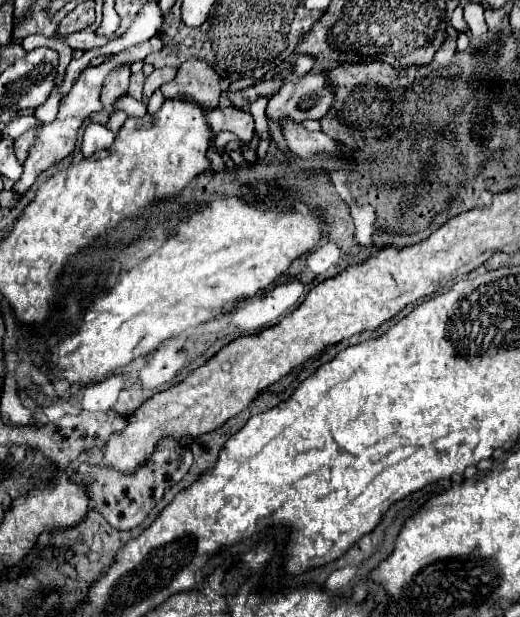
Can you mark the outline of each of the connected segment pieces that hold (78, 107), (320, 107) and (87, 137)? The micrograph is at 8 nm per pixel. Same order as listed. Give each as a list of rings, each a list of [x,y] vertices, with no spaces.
[[[155,35],[155,37],[151,37],[149,41],[143,41],[143,43],[139,43],[139,45],[133,45],[133,47],[129,47],[129,49],[121,51],[121,53],[109,55],[109,57],[107,57],[101,65],[97,65],[97,67],[89,67],[89,69],[73,83],[71,91],[61,99],[57,119],[55,119],[53,123],[45,125],[45,127],[39,131],[37,143],[31,147],[29,157],[27,157],[27,161],[23,163],[23,175],[21,175],[21,179],[15,183],[13,191],[23,195],[23,193],[35,183],[35,179],[37,179],[43,171],[47,171],[49,167],[53,167],[55,163],[59,163],[61,159],[65,159],[67,155],[71,155],[71,151],[75,149],[75,143],[77,143],[77,131],[79,131],[79,127],[85,123],[85,119],[89,119],[93,113],[97,113],[97,111],[103,109],[103,107],[101,107],[101,101],[99,101],[103,83],[105,83],[107,75],[109,75],[111,71],[115,71],[115,67],[119,67],[119,63],[133,65],[133,63],[137,63],[137,61],[143,61],[149,53],[157,53],[159,47],[163,47],[163,41],[159,39],[159,35]]]
[[[309,73],[297,85],[285,81],[285,85],[267,103],[267,119],[277,123],[281,129],[287,119],[295,123],[321,119],[333,101],[333,93],[325,87],[325,75]]]
[[[97,123],[87,125],[85,135],[83,135],[83,145],[81,145],[83,159],[89,157],[95,151],[101,151],[101,149],[111,147],[113,141],[115,141],[115,133],[111,133],[105,125],[97,125]]]

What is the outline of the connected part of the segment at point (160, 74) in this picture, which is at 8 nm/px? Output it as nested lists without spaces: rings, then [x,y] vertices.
[[[161,67],[161,69],[155,69],[155,71],[145,79],[143,95],[145,95],[145,97],[151,97],[163,83],[171,81],[175,75],[177,75],[177,69],[175,69],[175,67]]]

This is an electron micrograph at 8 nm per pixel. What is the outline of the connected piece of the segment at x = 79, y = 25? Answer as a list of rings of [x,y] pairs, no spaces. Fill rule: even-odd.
[[[85,1],[81,5],[77,5],[73,11],[69,11],[65,15],[65,19],[59,25],[61,35],[65,33],[73,33],[73,31],[81,31],[87,25],[91,25],[95,21],[95,3],[93,1]]]

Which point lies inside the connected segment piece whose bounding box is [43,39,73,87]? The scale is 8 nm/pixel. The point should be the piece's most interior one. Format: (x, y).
(65, 52)

